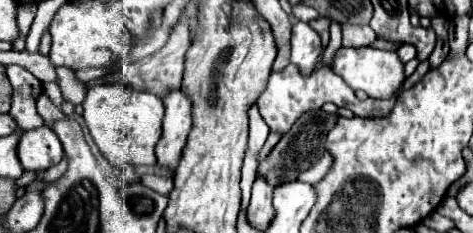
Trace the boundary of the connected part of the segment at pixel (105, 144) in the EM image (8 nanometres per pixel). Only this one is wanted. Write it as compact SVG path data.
M119 83L93 85L83 101L83 119L95 145L101 155L119 169L127 169L129 165L153 165L157 161L155 143L161 137L163 115L165 105L157 95Z

